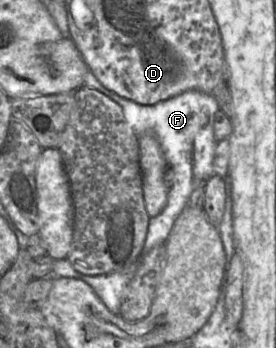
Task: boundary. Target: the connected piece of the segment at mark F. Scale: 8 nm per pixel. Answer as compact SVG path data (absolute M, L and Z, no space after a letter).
M90 70L84 79L84 86L98 90L116 102L122 108L127 123L138 137L153 133L161 145L168 167L173 169L173 184L168 190L167 204L159 215L149 220L142 252L142 255L146 254L155 246L166 244L171 228L181 212L188 206L192 192L216 175L213 171L213 159L217 141L214 136L213 123L219 105L212 94L197 90L183 92L154 105L141 105L105 88Z

